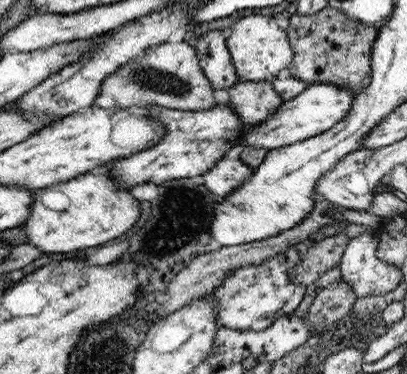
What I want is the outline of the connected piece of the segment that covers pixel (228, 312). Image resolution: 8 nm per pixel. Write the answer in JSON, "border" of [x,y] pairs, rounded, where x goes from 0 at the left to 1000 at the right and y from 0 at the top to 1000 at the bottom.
{"border":[[[713,658],[663,695],[565,722],[523,781],[538,874],[580,885],[649,885],[683,850],[717,842],[754,778],[732,767],[710,741],[713,717],[732,711],[732,701],[737,682],[730,660]]]}

